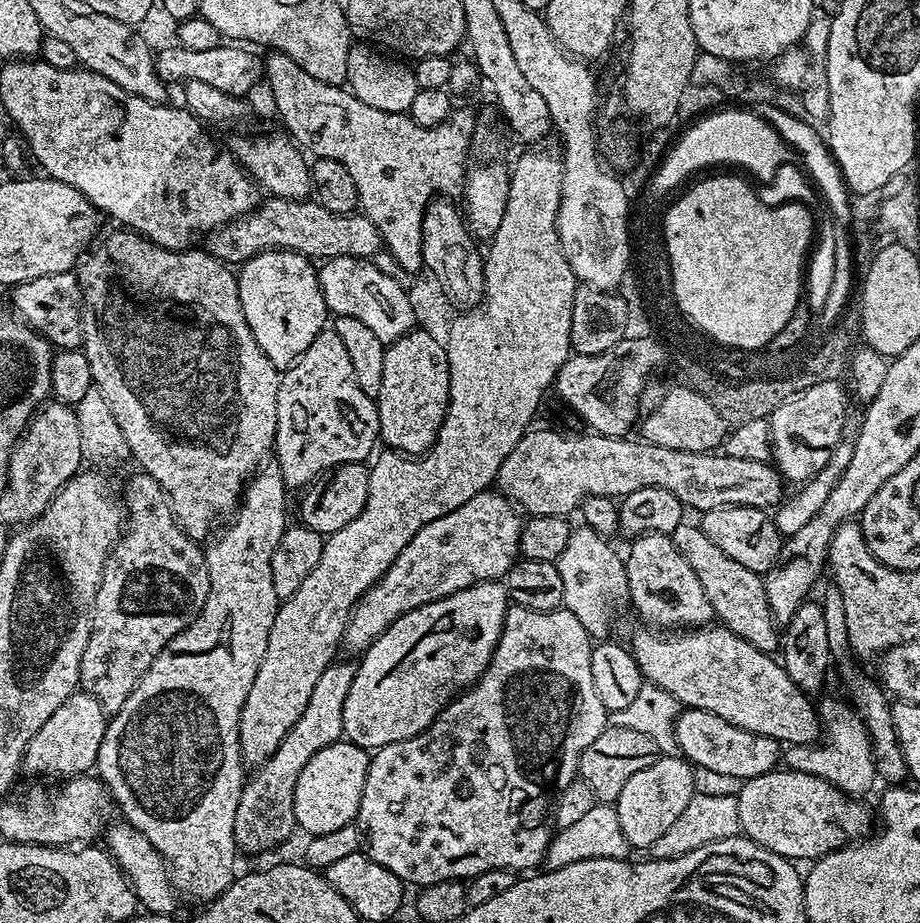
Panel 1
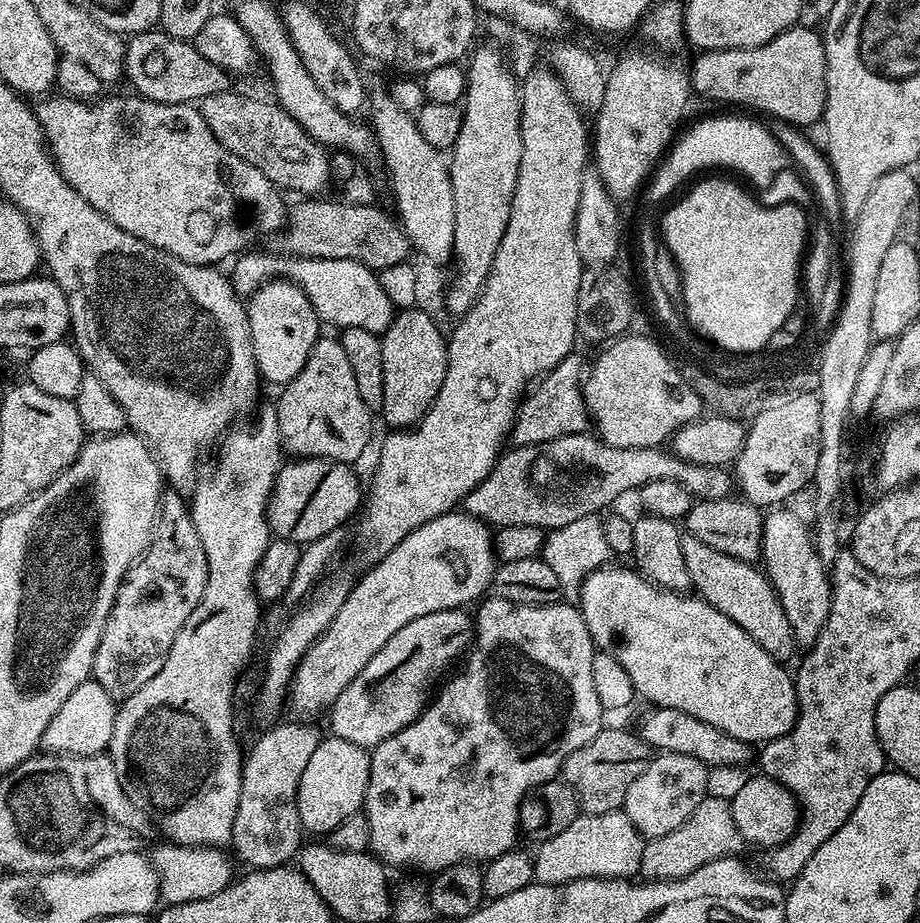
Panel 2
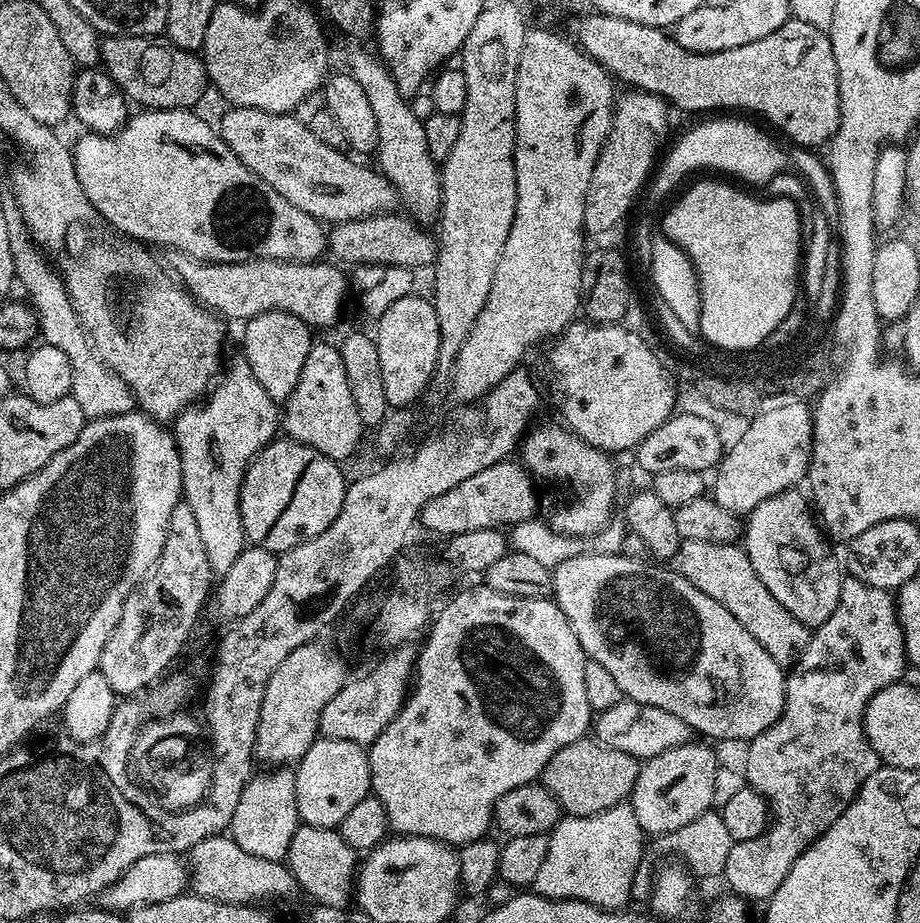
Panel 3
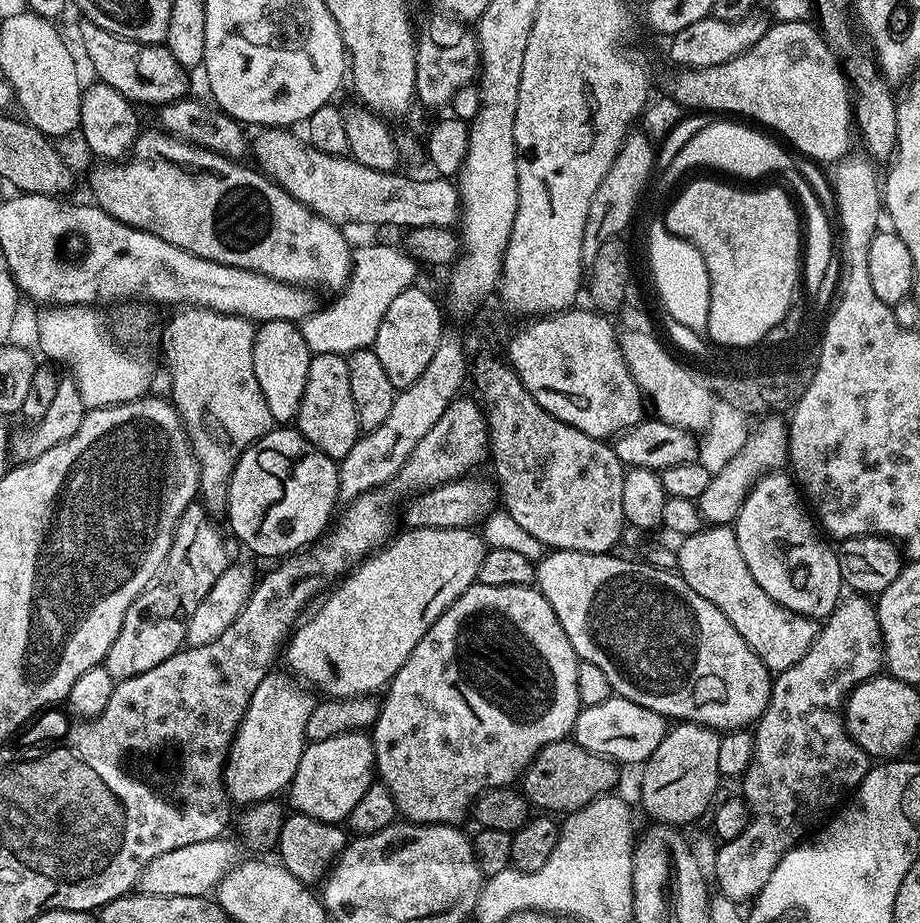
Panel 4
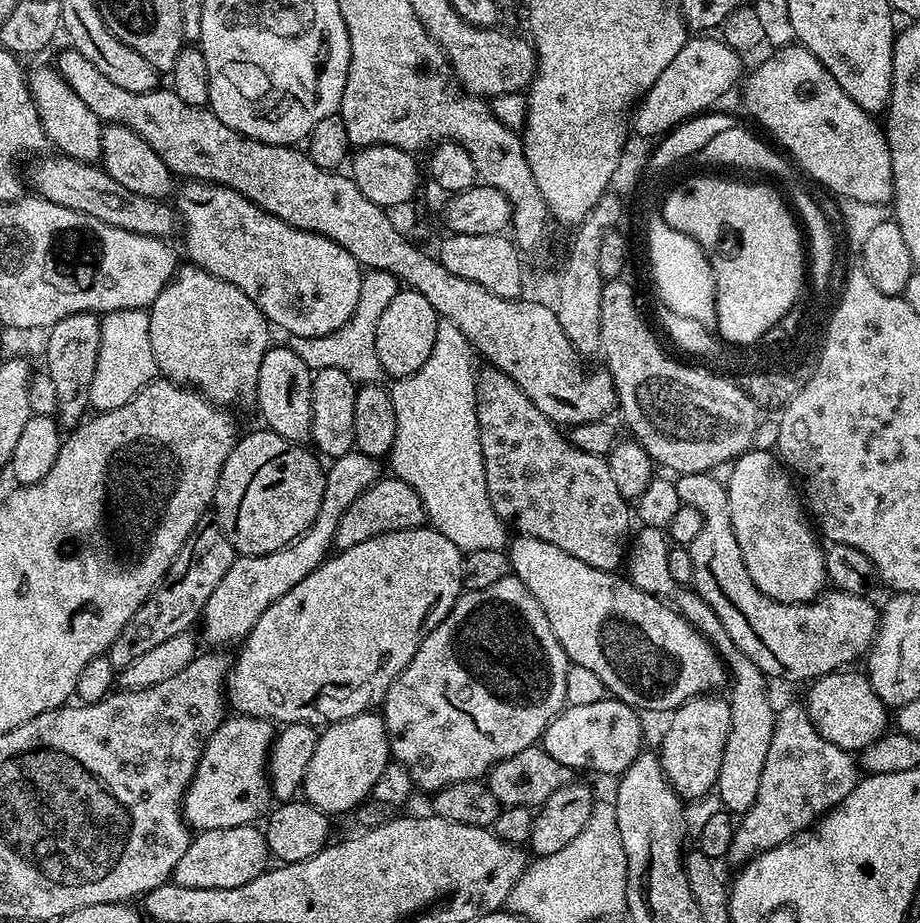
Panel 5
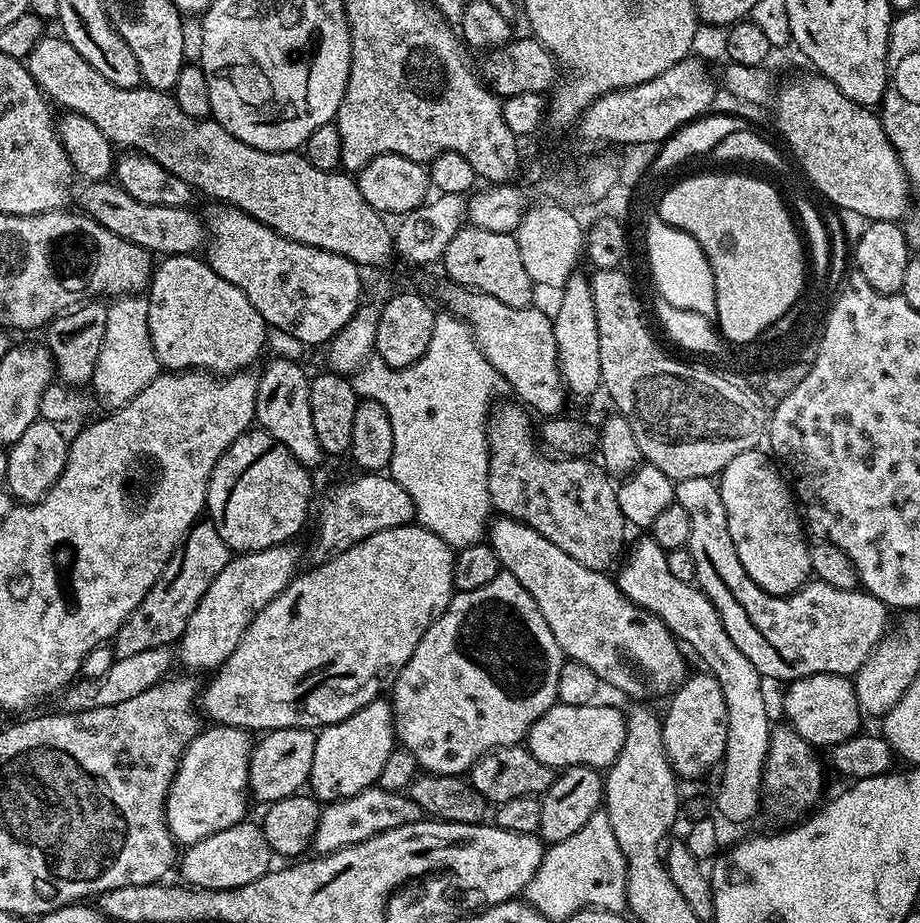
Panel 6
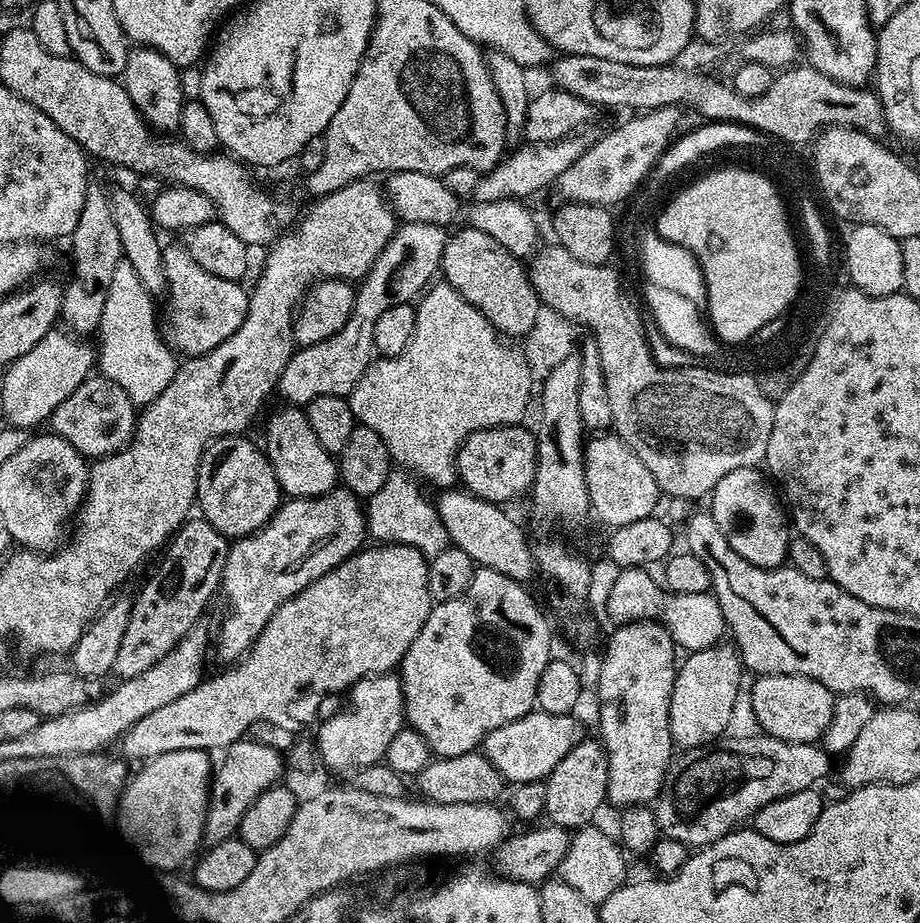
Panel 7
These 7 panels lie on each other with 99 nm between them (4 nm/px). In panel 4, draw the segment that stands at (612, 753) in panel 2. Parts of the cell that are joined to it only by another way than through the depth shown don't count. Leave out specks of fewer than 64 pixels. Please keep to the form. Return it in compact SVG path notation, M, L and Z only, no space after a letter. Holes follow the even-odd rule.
M565 738L547 744L531 760L522 773L518 788L533 809L548 814L571 814L599 796L609 795L615 789L612 787L616 784L616 771L618 768L613 761L605 756L595 756L593 752L587 752L571 739Z

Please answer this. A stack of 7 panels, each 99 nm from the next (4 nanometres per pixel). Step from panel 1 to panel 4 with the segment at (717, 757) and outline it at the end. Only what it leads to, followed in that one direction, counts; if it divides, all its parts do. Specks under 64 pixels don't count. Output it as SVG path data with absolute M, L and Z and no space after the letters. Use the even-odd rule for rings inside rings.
M613 694L606 702L598 702L598 706L581 707L576 716L574 740L585 751L605 756L617 765L640 766L652 757L654 750L658 750L658 742L662 742L665 731L665 717L654 710L646 710L646 706L638 706L638 702Z

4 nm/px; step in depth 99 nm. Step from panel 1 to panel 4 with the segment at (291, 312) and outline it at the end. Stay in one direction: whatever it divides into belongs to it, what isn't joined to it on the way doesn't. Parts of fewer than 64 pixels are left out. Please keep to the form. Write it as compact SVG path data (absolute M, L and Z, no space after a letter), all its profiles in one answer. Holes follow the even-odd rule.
M266 320L257 327L254 378L258 378L258 386L262 386L273 421L292 422L299 415L312 357L313 353L304 342L299 327L292 320Z

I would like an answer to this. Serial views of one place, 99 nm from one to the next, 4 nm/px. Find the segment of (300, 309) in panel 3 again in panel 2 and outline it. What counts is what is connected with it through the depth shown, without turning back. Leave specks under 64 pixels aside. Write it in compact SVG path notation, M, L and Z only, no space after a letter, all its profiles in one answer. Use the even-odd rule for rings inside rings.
M248 250L235 257L236 269L230 272L230 279L237 296L247 298L268 280L280 277L291 280L304 291L306 298L310 298L317 316L325 325L337 324L337 329L340 330L361 328L377 334L383 334L390 326L394 305L381 286L379 275L373 269L349 260L326 258L302 260L289 258L284 254L277 255L275 251L272 251L273 253L256 251L260 250Z

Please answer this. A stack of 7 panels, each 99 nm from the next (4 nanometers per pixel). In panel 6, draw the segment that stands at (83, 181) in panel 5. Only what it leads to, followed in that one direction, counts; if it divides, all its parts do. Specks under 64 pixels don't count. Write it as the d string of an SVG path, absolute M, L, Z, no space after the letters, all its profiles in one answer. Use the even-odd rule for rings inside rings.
M115 182L90 185L84 192L84 208L83 211L95 223L101 224L104 231L111 232L113 236L119 236L122 240L127 240L129 244L134 244L141 250L149 248L150 251L160 252L159 254L163 254L164 256L186 256L199 253L201 251L199 248L204 244L204 234L206 236L205 221L203 219L199 220L192 213L192 210L188 208L146 206L142 202L130 198L130 194L126 194L123 188Z

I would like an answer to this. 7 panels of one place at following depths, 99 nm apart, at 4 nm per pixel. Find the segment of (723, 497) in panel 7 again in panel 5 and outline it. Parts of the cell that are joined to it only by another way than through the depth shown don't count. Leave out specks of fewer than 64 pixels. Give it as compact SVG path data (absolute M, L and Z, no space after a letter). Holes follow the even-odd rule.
M755 448L738 456L732 467L726 480L730 522L751 580L780 603L813 601L828 582L825 551L810 530L812 524L793 477L773 453Z

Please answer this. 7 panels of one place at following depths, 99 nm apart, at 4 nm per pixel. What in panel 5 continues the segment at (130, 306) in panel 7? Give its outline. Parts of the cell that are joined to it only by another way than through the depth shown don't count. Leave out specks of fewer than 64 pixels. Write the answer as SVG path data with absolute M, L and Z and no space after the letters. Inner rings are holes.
M127 308L103 313L100 321L100 349L94 378L88 387L88 403L97 413L126 406L147 384L157 379L154 350L150 350L150 322L143 308Z

